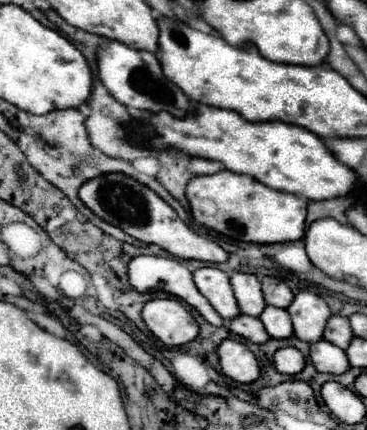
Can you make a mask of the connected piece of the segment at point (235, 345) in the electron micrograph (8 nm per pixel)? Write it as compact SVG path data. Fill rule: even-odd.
M223 339L217 347L221 371L237 383L253 383L259 377L259 365L247 345L235 339Z

